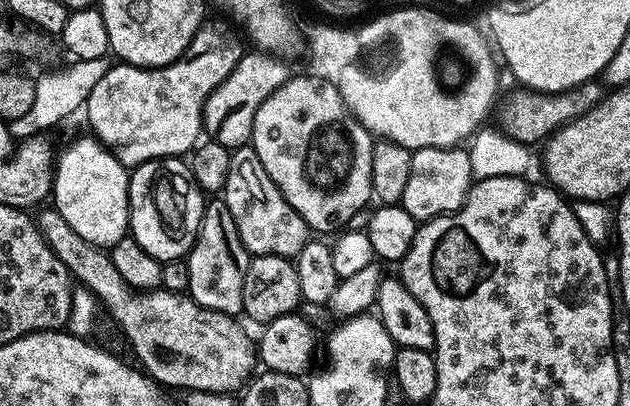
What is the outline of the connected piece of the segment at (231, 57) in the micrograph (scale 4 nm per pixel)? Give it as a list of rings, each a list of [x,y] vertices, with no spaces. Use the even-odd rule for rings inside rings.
[[[225,18],[212,19],[203,22],[202,28],[192,37],[188,49],[175,63],[166,67],[134,67],[131,63],[118,61],[115,67],[114,64],[107,66],[104,77],[96,81],[96,89],[92,89],[85,101],[84,116],[94,130],[91,131],[93,138],[113,153],[123,167],[133,169],[153,159],[182,157],[193,151],[199,142],[204,131],[202,107],[207,97],[225,81],[228,73],[232,73],[244,54],[239,32]]]

